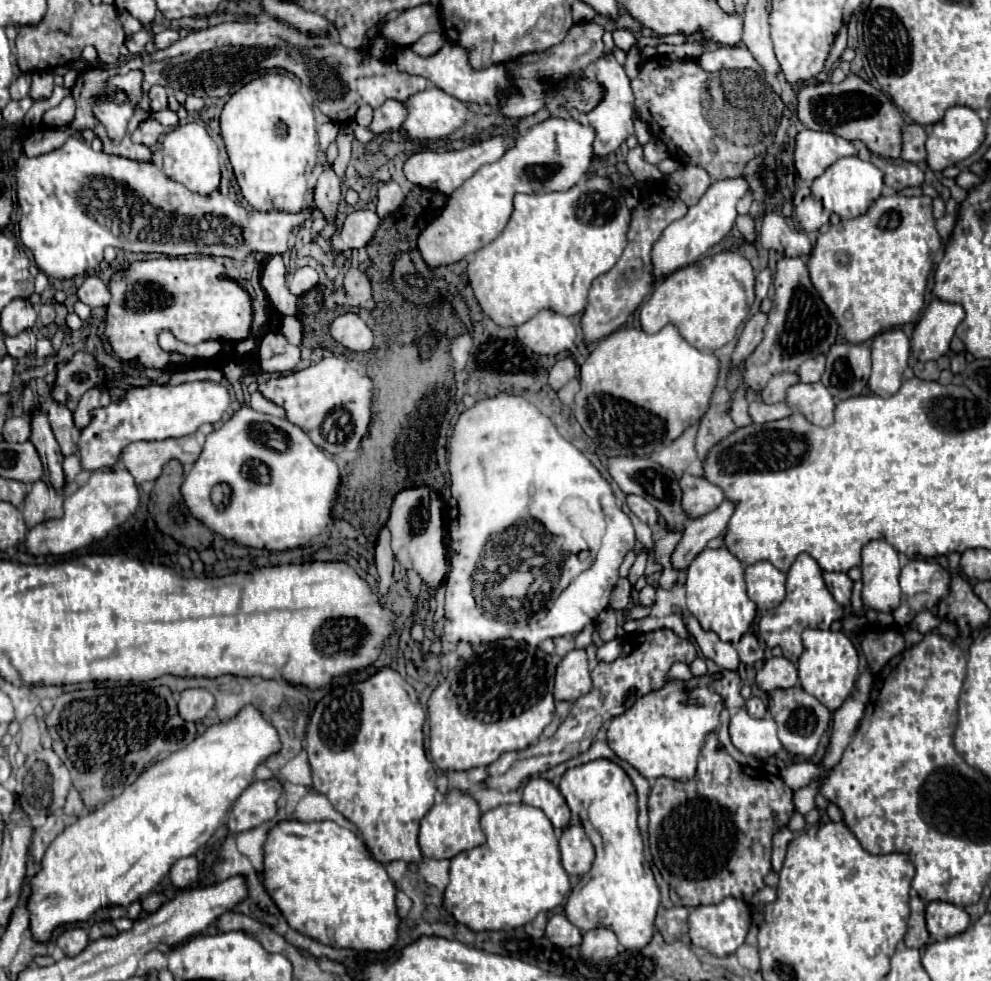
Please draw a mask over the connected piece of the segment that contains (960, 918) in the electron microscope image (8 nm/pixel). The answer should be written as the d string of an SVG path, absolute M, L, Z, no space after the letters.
M930 902L926 906L926 926L936 940L962 934L968 924L970 916L962 906L950 902Z

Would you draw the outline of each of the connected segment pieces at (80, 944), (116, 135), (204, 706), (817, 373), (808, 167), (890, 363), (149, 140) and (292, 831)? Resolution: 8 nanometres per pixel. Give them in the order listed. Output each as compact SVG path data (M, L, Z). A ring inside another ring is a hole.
M72 928L72 930L64 930L58 936L56 942L64 950L66 956L76 956L76 954L80 954L88 946L90 938L88 938L88 932L84 928Z
M100 98L94 100L92 116L102 122L108 136L114 142L120 142L120 138L124 138L126 124L134 112L134 102L136 102L136 98L130 98L126 104L116 104L116 102L100 100Z
M190 688L190 690L184 690L180 694L178 710L182 710L180 716L186 722L200 722L200 720L204 720L210 714L214 704L216 704L216 700L214 700L214 696L208 690Z
M816 356L816 358L810 358L808 362L804 362L804 366L800 366L800 370L798 370L800 382L804 382L804 384L820 382L822 372L824 372L824 362L826 362L824 356Z
M802 130L796 134L794 148L794 166L802 180L816 180L828 166L832 166L838 158L852 156L854 146L830 132Z
M884 330L872 340L872 374L870 390L882 398L890 398L902 384L902 372L908 366L910 340L900 330Z
M144 120L144 122L134 130L132 140L154 148L154 146L158 144L158 138L164 136L164 134L166 134L166 128L160 126L156 120Z
M280 820L268 832L264 842L262 882L288 924L322 944L352 948L356 952L386 952L396 942L396 930L400 922L394 904L396 888L390 882L386 868L370 856L362 838L332 820Z

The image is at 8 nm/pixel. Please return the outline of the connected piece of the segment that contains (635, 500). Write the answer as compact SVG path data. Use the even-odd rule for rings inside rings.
M628 496L628 506L630 506L630 510L632 510L642 522L646 522L648 526L656 526L656 524L658 524L660 516L658 516L656 508L654 508L648 500L644 500L642 496Z

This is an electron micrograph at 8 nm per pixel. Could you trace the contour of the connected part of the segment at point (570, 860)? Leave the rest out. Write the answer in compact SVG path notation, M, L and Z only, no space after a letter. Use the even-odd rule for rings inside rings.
M568 826L560 836L562 866L568 874L582 876L594 862L594 846L582 826Z

